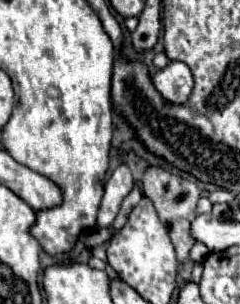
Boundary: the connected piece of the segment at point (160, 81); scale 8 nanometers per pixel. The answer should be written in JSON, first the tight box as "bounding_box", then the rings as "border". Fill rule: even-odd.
{"bounding_box":[154,62,194,104],"border":[[[168,62],[154,74],[154,86],[170,104],[182,104],[194,88],[190,68],[184,62]]]}

